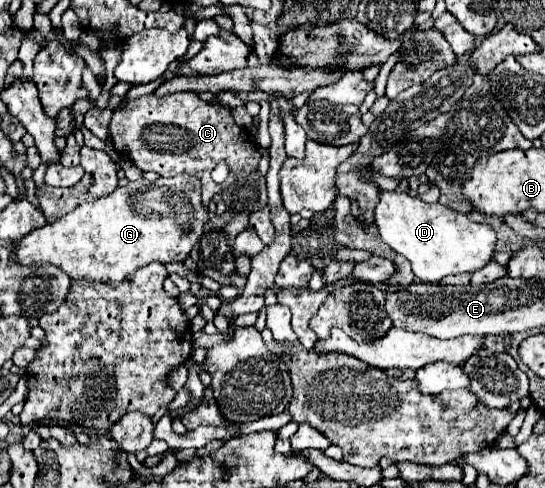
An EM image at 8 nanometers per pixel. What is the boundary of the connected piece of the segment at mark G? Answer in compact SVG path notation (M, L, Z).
M190 175L190 187L178 187L174 183L172 187L142 187L140 183L128 183L126 187L118 187L106 197L98 197L90 203L80 203L74 211L66 213L60 221L48 223L40 229L30 231L30 235L16 241L16 257L22 265L32 265L38 261L52 263L66 271L72 279L98 279L98 281L112 281L120 283L136 271L142 265L148 265L150 261L162 261L162 263L184 263L190 255L194 243L200 239L204 225L208 223L208 209L202 205L200 191L202 187L196 185L198 179Z

